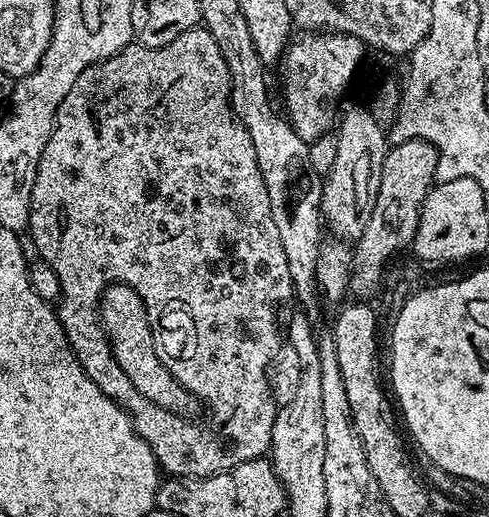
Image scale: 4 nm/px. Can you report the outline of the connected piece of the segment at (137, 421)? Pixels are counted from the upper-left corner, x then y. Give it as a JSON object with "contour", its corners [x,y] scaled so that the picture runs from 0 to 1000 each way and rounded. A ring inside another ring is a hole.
{"contour":[[[415,50],[393,54],[391,58],[374,58],[374,66],[366,66],[366,74],[358,74],[358,81],[342,81],[342,89],[325,89],[323,93],[303,93],[278,81],[266,81],[249,101],[239,101],[227,112],[202,118],[200,124],[188,124],[178,135],[170,135],[170,143],[162,143],[162,151],[153,151],[153,166],[145,166],[145,176],[137,180],[137,190],[129,190],[129,197],[117,215],[117,230],[108,242],[108,257],[96,275],[96,282],[88,290],[88,298],[80,306],[80,321],[72,337],[72,360],[67,373],[59,385],[59,437],[55,443],[57,455],[67,455],[67,472],[78,480],[82,501],[104,515],[104,522],[112,522],[112,530],[121,538],[121,553],[125,555],[125,576],[115,582],[112,602],[121,623],[129,631],[129,638],[137,646],[137,662],[145,669],[145,677],[153,685],[153,692],[162,692],[162,704],[170,708],[170,716],[178,723],[178,731],[186,731],[186,739],[194,739],[194,747],[202,747],[202,754],[211,754],[211,762],[219,762],[219,770],[237,774],[256,797],[268,809],[268,816],[276,824],[276,832],[284,839],[284,847],[292,847],[292,855],[301,855],[301,863],[309,863],[309,870],[317,878],[327,911],[344,917],[354,925],[374,921],[438,921],[450,913],[472,909],[491,897],[503,897],[515,890],[536,888],[552,872],[554,867],[554,824],[562,824],[562,809],[571,787],[571,774],[558,768],[558,750],[550,745],[550,720],[542,712],[550,712],[558,704],[558,694],[566,689],[566,679],[573,677],[575,665],[579,673],[579,642],[566,636],[566,594],[581,580],[597,582],[603,567],[599,563],[599,547],[595,545],[595,522],[587,522],[587,489],[579,485],[579,468],[571,468],[571,445],[562,439],[562,422],[554,422],[554,391],[546,383],[546,360],[538,352],[538,337],[530,329],[530,313],[521,306],[521,282],[513,282],[513,265],[505,261],[505,251],[497,251],[497,244],[485,232],[485,222],[476,219],[476,207],[468,203],[468,137],[464,135],[464,120],[456,120],[456,104],[448,104],[448,87],[440,83],[440,74],[431,74],[431,66]],[[207,534],[231,534],[239,538],[260,538],[268,549],[288,571],[297,586],[299,600],[305,603],[305,617],[313,623],[329,619],[329,634],[325,631],[325,648],[333,654],[350,654],[352,658],[419,658],[419,665],[436,665],[436,696],[387,696],[387,704],[378,704],[378,712],[362,712],[356,731],[366,741],[376,735],[387,735],[387,720],[395,720],[395,760],[405,774],[427,779],[427,807],[421,812],[380,809],[362,805],[356,799],[344,797],[331,785],[321,785],[307,772],[292,768],[276,754],[276,747],[268,743],[268,733],[260,731],[260,723],[237,700],[235,685],[229,681],[229,669],[223,665],[223,656],[217,650],[213,634],[209,634],[207,605],[202,602],[202,574],[211,563],[211,549],[204,549]]]}

